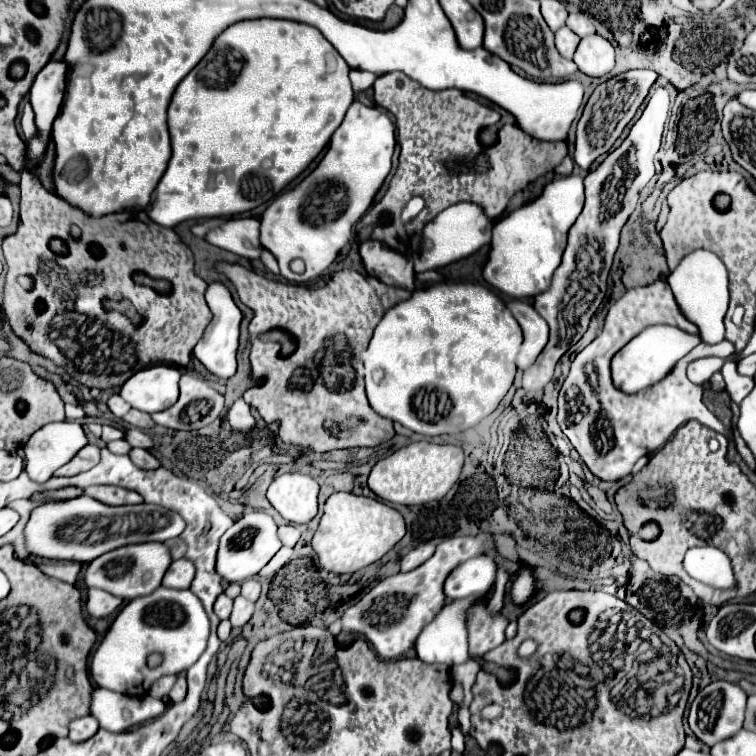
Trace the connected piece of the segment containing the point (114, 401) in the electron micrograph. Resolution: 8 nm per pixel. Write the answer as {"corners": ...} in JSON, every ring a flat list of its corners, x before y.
{"corners":[[114,394,114,396,110,396,110,400,108,400,108,408,112,410,112,414,114,414,114,416,122,418,122,416,130,410,130,404,128,404,128,402,124,402,120,394]]}

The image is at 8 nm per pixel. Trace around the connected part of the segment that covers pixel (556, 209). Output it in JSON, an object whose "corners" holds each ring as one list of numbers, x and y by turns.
{"corners":[[564,176,544,186,542,194,512,210,492,228,492,250,484,266,484,280,512,298,532,298,548,290,554,270,560,264,566,234,584,206,584,184,580,176]]}

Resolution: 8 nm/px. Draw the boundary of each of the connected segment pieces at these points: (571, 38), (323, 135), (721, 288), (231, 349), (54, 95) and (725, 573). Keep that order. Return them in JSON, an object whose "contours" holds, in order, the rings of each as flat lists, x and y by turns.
{"contours":[[[562,26,554,36,556,36,556,48,558,48,558,52,560,52,564,58,570,60,570,58,574,56,576,48,578,48,580,38,578,38,568,26]],[[260,18,260,20,242,20,232,26,228,26,212,44,208,54,196,64,196,68,178,84,172,102,168,106,168,128,170,128,170,140,172,146,172,158,168,162,168,168,158,182,150,208,146,208,146,214,150,220,154,220,160,226,174,228,176,224,184,220,198,220,198,218,214,218,214,216,236,216,242,212,248,212,264,202,268,202,272,196,276,196,282,188,286,188,294,178,298,178,310,162,324,150,324,146,330,142,330,136,340,126,346,110,354,102,354,92,350,84,350,66,342,60,342,56,336,52,336,48,322,36,320,30,314,26,306,26,302,22,292,20,274,20,274,18]],[[694,250,690,252,674,272,666,278,670,284,676,304,682,310,682,314,698,326,700,338,706,344,718,344,726,340,726,328,724,328,724,314,728,310,730,292,728,292,728,270,726,264,710,250]],[[212,282,206,290,206,302,214,314,212,322,208,324,204,336,200,338,200,342,194,348,194,356,198,352,198,360,218,378,228,380,236,374,236,350,238,350,238,326,242,320,242,314,238,310,238,306,234,304,228,288,220,282]],[[66,60,48,62,30,88,30,104,36,112,36,124,40,136,38,140,34,140,34,144,28,144,28,156,26,156,28,168,34,168,34,152,38,152,38,148,46,148,50,140,52,122,60,112,66,92,68,68,70,64]],[[714,546,690,548,684,558,684,570,698,582,718,590,738,588,738,582,734,580,732,564,720,548]]]}

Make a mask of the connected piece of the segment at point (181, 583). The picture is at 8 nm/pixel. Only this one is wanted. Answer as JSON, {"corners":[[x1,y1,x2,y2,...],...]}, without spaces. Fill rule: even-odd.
{"corners":[[180,558,180,560,174,560,170,564,170,568,166,570,162,586,178,588,178,590,180,588,190,588,192,580,194,580,194,564,188,558]]}

